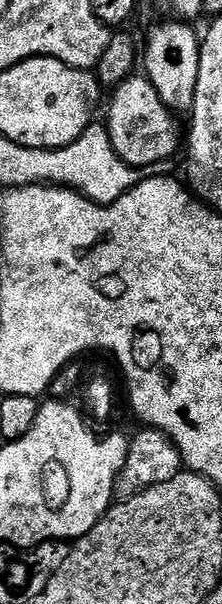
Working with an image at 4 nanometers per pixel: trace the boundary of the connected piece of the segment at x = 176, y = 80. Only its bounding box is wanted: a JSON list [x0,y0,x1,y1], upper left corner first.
[143,20,202,112]

